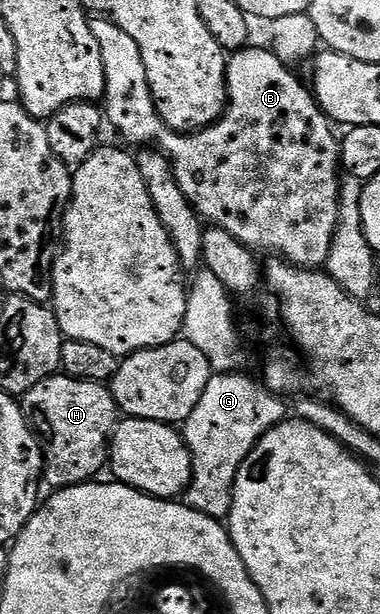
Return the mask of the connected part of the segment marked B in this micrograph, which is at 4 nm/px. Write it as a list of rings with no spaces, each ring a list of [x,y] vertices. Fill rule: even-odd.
[[[95,16],[90,19],[91,31],[97,39],[97,44],[101,48],[101,64],[105,64],[105,92],[101,99],[101,109],[105,115],[105,122],[108,127],[112,126],[131,148],[154,148],[168,158],[171,162],[173,172],[177,176],[177,184],[181,184],[181,192],[193,204],[193,208],[199,213],[204,223],[212,226],[219,226],[229,236],[241,240],[241,244],[252,252],[260,255],[271,254],[272,259],[282,260],[292,266],[300,268],[323,268],[327,265],[327,257],[330,254],[330,245],[333,244],[334,232],[338,224],[338,202],[339,184],[341,177],[341,142],[331,129],[333,123],[324,114],[321,107],[315,102],[314,93],[306,85],[299,83],[299,78],[295,75],[296,71],[290,66],[286,66],[277,58],[270,48],[264,50],[251,50],[244,48],[236,50],[227,60],[227,108],[214,124],[207,129],[198,131],[194,134],[179,134],[175,130],[170,130],[159,118],[159,113],[155,110],[155,103],[151,101],[151,89],[149,80],[145,76],[145,60],[141,60],[141,48],[129,37],[127,33],[117,28],[109,18]]]

